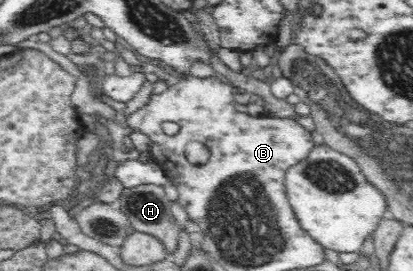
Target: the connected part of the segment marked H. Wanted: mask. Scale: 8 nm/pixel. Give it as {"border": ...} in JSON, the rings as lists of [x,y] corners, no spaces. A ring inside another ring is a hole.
{"border":[[[142,184],[124,188],[111,205],[124,212],[133,231],[160,239],[170,255],[177,249],[181,227],[171,214],[172,202],[166,197],[163,186]]]}

